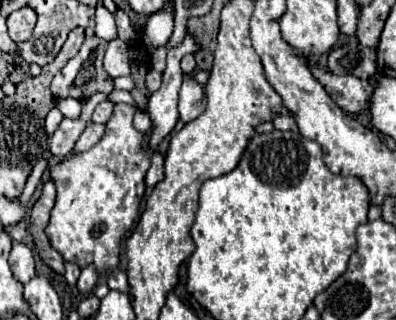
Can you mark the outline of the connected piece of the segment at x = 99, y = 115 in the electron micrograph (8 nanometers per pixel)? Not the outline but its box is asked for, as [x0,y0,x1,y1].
[92,100,114,124]

